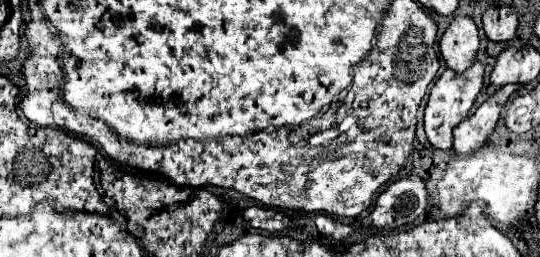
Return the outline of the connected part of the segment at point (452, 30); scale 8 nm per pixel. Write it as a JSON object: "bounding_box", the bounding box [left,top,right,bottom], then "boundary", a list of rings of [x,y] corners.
{"bounding_box":[440,16,478,72],"boundary":[[[454,16],[440,38],[440,52],[448,68],[462,72],[472,64],[478,50],[478,28],[472,16]]]}

